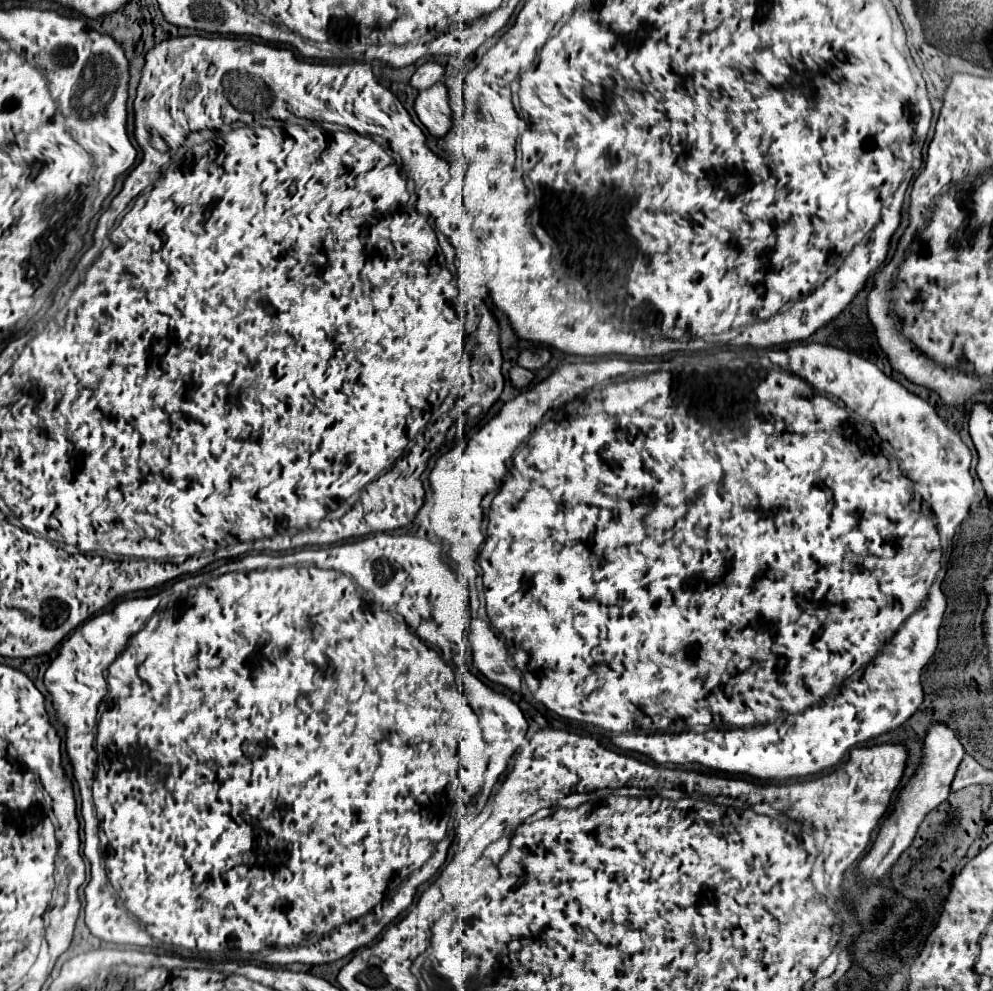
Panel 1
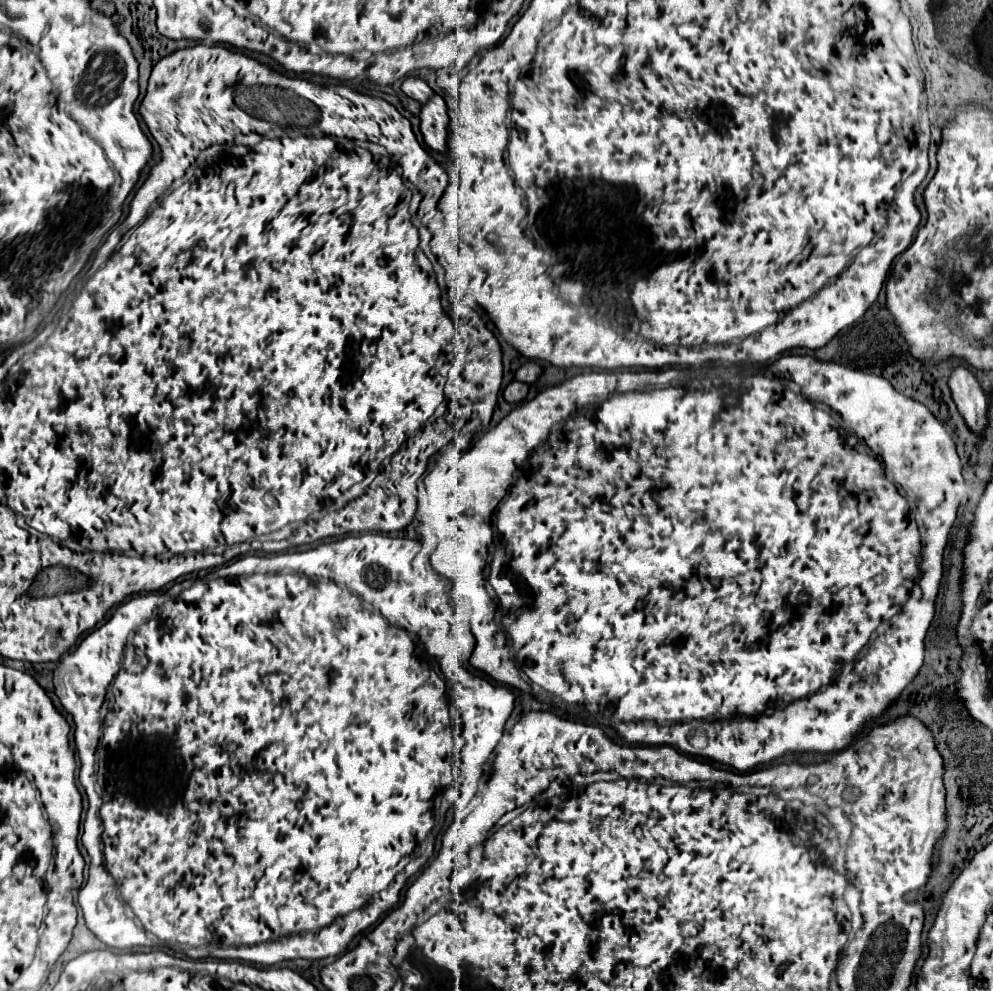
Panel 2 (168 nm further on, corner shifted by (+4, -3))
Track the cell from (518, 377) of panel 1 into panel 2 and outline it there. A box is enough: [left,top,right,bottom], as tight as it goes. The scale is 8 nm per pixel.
[504,380,528,404]

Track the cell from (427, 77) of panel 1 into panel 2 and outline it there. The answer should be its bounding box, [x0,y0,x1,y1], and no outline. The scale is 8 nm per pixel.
[402,76,432,104]

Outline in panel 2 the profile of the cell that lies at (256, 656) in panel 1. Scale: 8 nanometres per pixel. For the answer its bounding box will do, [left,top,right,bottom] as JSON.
[54,534,514,966]

